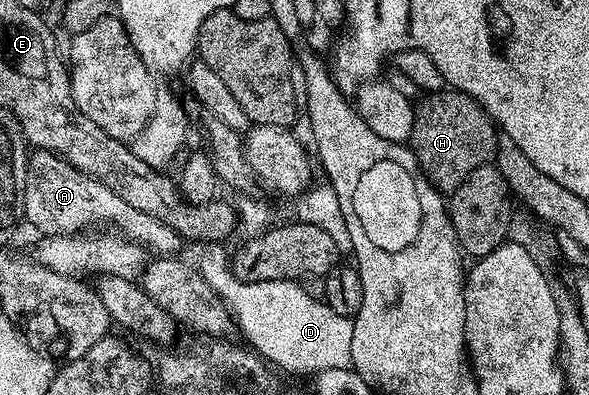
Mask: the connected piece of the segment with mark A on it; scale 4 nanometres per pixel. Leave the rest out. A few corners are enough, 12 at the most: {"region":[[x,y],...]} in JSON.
{"region":[[39,149],[21,212],[43,236],[116,224],[163,258],[183,237]]}

